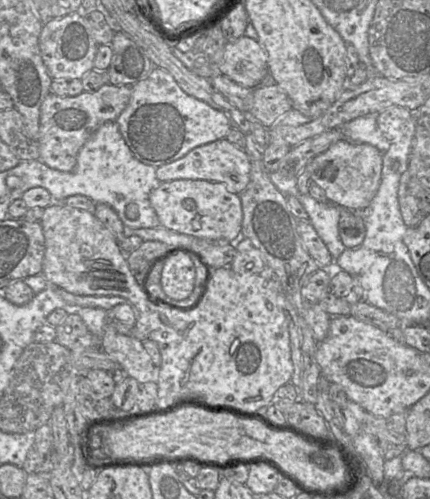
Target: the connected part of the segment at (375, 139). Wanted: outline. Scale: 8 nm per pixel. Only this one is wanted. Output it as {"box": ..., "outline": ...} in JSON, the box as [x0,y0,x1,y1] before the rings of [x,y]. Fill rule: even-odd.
{"box":[340,113,389,154],"outline":[[[377,113],[359,116],[340,128],[343,137],[351,143],[365,143],[376,147],[383,154],[389,149],[389,142],[377,125]]]}

